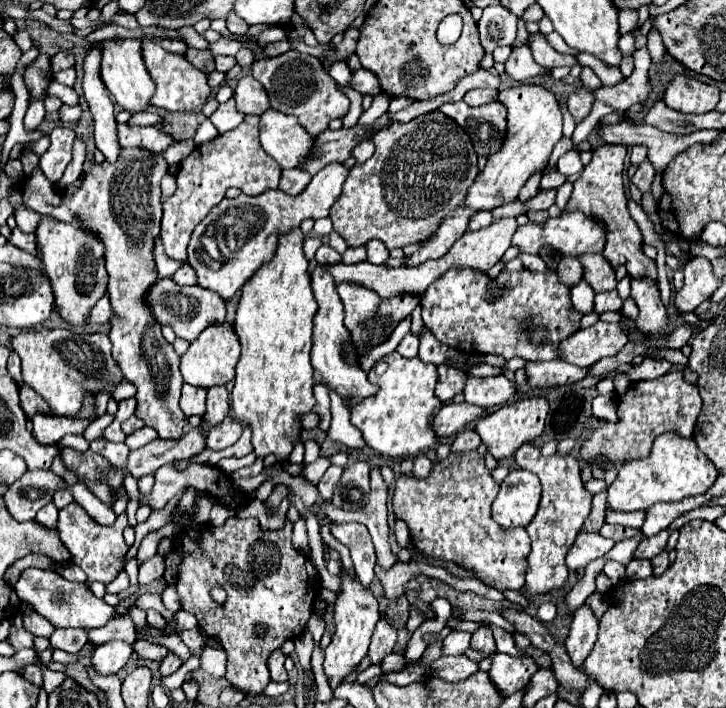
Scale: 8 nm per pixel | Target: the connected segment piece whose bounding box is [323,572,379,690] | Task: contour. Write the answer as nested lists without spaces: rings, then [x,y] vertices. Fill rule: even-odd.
[[[343,572],[341,578],[343,578],[343,588],[335,600],[335,612],[333,612],[335,634],[331,644],[325,648],[325,662],[323,662],[323,672],[327,676],[331,690],[335,690],[345,680],[345,676],[351,674],[359,666],[359,662],[367,656],[371,634],[379,620],[377,600],[373,598],[373,594],[367,592],[367,588],[363,588],[357,578],[349,578],[347,572]]]

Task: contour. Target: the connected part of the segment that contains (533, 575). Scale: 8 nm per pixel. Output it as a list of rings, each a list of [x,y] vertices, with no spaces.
[[[535,442],[523,444],[515,452],[515,462],[519,468],[535,472],[543,486],[543,496],[539,502],[539,510],[531,524],[527,526],[527,532],[531,536],[531,554],[529,554],[529,572],[527,572],[527,584],[525,590],[529,596],[535,594],[547,594],[555,588],[561,588],[567,580],[567,566],[565,566],[565,554],[575,542],[575,536],[579,534],[585,518],[591,512],[591,500],[593,496],[583,488],[581,482],[581,468],[579,460],[571,454],[567,456],[543,456],[539,446]]]

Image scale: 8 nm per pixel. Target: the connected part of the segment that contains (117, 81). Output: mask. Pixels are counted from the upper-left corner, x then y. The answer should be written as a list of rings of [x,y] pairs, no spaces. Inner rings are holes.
[[[125,38],[125,40],[103,40],[93,42],[91,46],[101,46],[101,80],[107,88],[107,92],[115,98],[115,102],[131,112],[145,110],[149,106],[149,98],[155,92],[155,84],[143,64],[141,58],[141,40],[137,38]]]

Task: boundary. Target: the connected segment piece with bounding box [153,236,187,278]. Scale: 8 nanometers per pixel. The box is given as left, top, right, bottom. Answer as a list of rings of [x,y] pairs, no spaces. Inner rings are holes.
[[[158,236],[157,240],[155,241],[153,255],[155,257],[159,278],[169,277],[171,276],[171,274],[175,273],[181,266],[183,266],[183,264],[187,264],[187,260],[185,262],[177,262],[167,257],[167,255],[164,253],[164,247],[161,242],[160,236]]]

